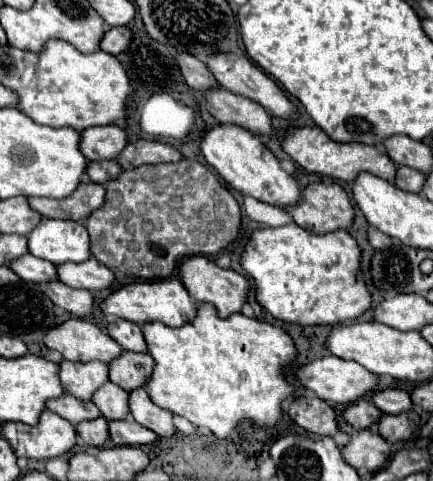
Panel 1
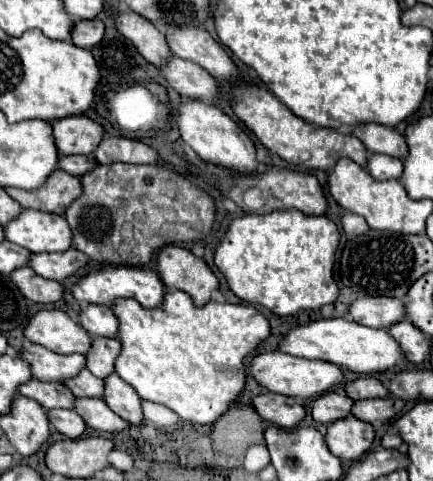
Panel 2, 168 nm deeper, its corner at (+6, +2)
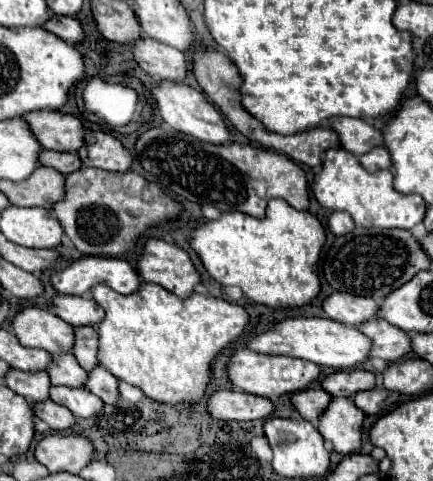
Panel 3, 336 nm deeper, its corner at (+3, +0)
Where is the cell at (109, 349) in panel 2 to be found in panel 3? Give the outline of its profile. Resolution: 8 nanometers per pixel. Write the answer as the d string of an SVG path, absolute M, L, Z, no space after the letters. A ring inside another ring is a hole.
M76 327L76 333L74 333L74 347L72 347L72 355L76 357L76 361L86 369L94 369L98 359L96 359L96 351L98 351L98 345L96 345L96 333L94 333L94 327Z

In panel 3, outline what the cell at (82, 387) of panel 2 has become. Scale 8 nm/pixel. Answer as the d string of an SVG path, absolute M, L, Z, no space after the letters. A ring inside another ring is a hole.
M54 355L56 363L48 367L48 375L52 379L52 385L66 385L66 387L84 387L86 383L86 371L78 365L74 355Z

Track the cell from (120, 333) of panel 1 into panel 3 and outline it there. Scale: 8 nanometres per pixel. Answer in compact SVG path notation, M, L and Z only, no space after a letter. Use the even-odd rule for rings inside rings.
M56 295L50 303L52 313L64 319L66 323L78 325L94 325L104 317L104 311L96 301L84 299L78 295Z

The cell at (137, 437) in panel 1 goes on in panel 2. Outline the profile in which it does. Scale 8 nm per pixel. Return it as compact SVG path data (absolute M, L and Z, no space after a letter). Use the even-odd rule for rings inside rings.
M77 399L75 411L83 417L87 427L103 433L115 433L129 427L127 421L123 421L117 413L113 413L105 401L101 399Z

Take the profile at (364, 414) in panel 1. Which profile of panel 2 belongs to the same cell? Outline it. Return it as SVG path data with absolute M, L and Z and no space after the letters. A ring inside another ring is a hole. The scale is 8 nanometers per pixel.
M325 393L323 397L319 397L313 403L313 419L325 425L331 425L333 421L345 419L351 415L351 407L353 407L353 399L343 395L343 393Z

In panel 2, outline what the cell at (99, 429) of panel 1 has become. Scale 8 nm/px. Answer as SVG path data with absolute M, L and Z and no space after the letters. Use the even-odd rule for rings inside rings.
M53 409L53 411L47 411L47 413L49 413L51 425L59 433L63 433L65 437L69 437L69 439L79 439L85 433L85 429L87 429L85 421L81 421L81 417L77 415L77 411Z

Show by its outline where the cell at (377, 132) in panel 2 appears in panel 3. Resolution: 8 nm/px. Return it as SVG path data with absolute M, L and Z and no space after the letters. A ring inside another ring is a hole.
M330 119L330 127L340 135L340 145L354 155L364 155L372 147L384 145L382 133L376 131L372 125L364 123L362 119Z

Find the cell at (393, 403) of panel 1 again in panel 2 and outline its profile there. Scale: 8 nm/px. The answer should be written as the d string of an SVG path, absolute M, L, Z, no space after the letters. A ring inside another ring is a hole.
M361 377L349 385L345 385L345 393L351 399L381 399L381 397L389 397L389 389L373 377Z

